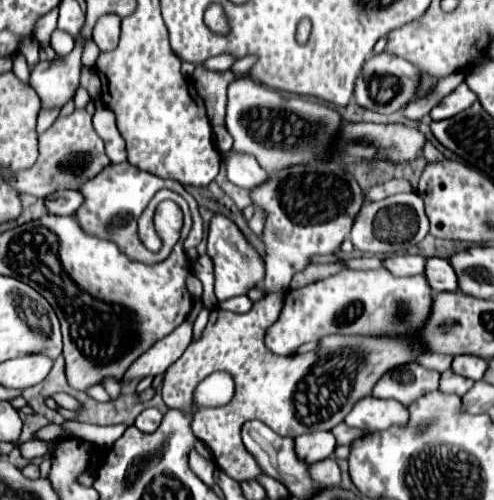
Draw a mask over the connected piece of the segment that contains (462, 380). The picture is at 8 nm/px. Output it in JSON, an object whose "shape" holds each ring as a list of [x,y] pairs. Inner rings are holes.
{"shape":[[[448,369],[448,371],[444,371],[440,375],[440,387],[438,387],[438,391],[442,391],[442,393],[454,393],[454,395],[462,397],[472,385],[474,385],[474,381],[468,381],[466,377],[460,377],[460,375],[452,373],[452,369]]]}

